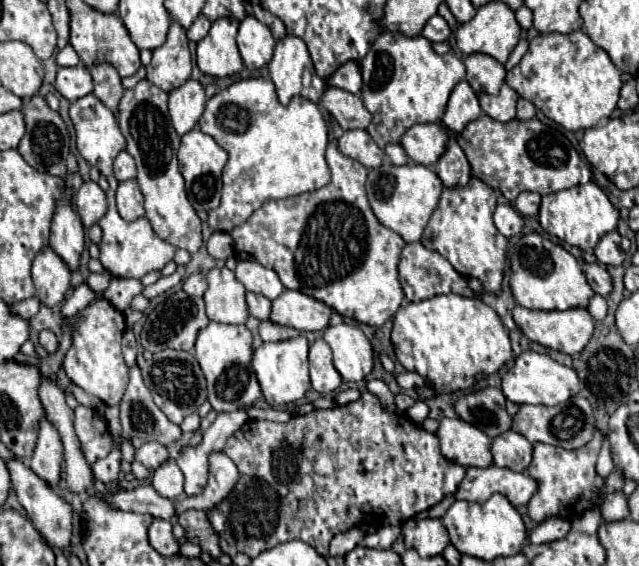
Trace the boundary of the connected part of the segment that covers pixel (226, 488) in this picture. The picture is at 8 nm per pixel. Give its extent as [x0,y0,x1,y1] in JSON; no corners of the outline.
[170,452,238,526]

